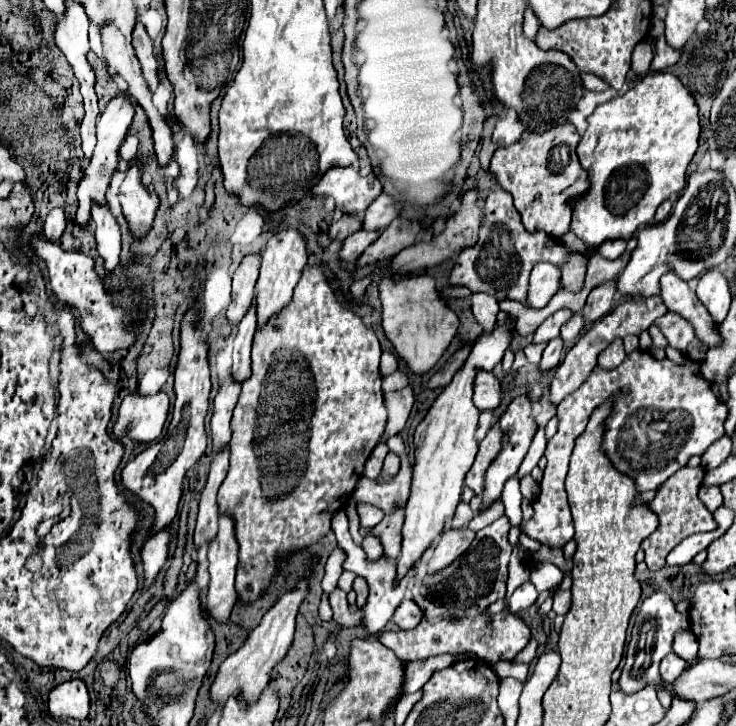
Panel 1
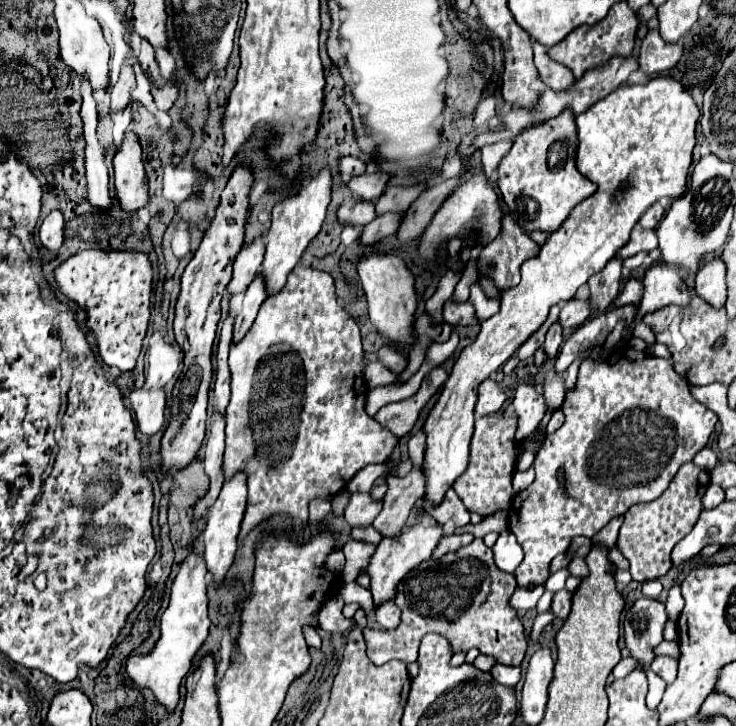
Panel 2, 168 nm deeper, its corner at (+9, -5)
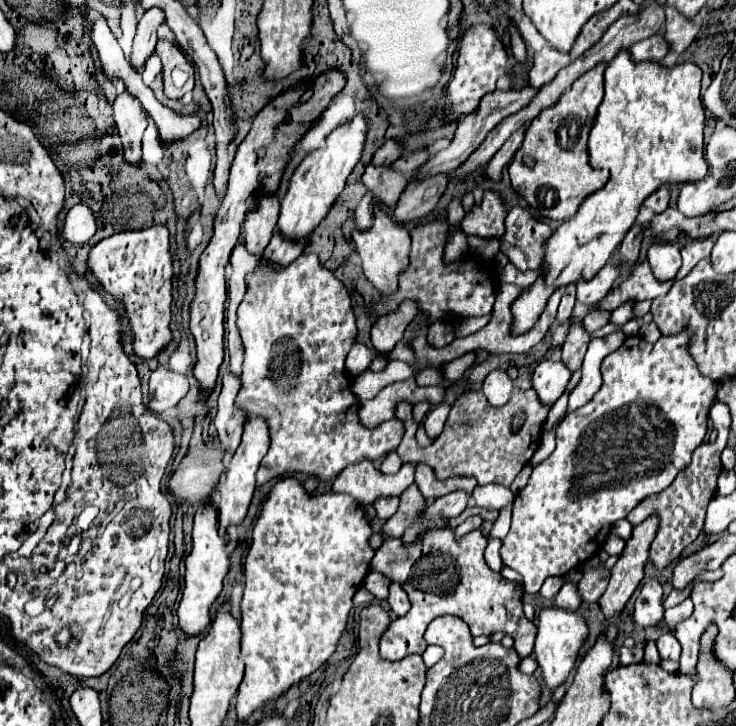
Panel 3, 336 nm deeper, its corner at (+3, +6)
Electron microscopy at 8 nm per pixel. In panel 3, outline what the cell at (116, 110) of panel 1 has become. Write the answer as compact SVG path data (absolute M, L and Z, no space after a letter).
M148 8L144 16L138 22L138 30L134 36L134 48L132 48L132 66L140 68L146 58L154 52L156 48L156 30L164 22L164 12L160 8Z

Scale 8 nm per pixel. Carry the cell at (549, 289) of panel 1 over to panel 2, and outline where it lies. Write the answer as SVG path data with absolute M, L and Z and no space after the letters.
M654 77L646 85L622 85L616 91L612 91L608 97L594 103L588 111L576 117L579 141L576 167L584 177L596 183L598 189L594 195L590 195L578 207L572 209L572 213L560 225L558 231L550 233L538 257L522 265L522 281L514 289L502 291L500 311L480 323L478 337L470 345L466 345L458 355L452 373L440 391L436 405L430 409L422 427L426 435L426 449L424 449L424 463L422 463L426 491L422 501L440 505L444 501L446 491L468 467L478 385L484 379L488 379L492 373L496 373L506 363L506 359L546 321L552 305L556 305L558 301L570 301L580 285L584 285L594 273L604 269L604 265L614 257L614 253L622 245L626 245L632 227L638 223L638 219L650 205L654 205L662 197L680 197L686 191L688 167L692 163L692 149L696 143L694 129L698 117L700 113L696 103L686 93L686 89L672 77Z

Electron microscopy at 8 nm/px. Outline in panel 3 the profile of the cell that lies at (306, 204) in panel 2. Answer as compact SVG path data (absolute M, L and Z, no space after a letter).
M356 114L352 120L338 126L336 130L332 130L330 136L326 138L324 148L310 152L304 158L304 162L296 168L296 172L290 180L290 188L288 188L286 196L282 198L280 218L278 218L278 230L286 238L302 242L324 220L324 216L328 214L328 210L334 204L334 200L338 198L338 194L344 190L348 174L354 170L354 166L362 158L362 150L366 144L366 132L368 132L366 116Z

